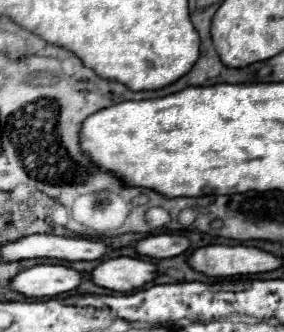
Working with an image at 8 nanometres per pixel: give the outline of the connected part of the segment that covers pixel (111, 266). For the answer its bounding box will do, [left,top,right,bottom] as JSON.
[90,256,158,292]

